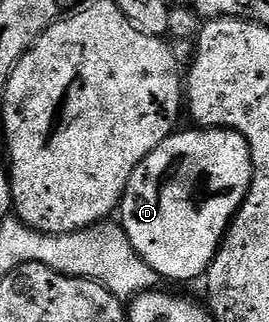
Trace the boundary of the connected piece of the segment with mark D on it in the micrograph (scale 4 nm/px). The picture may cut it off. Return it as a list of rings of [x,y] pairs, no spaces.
[[[189,127],[186,133],[181,132],[173,132],[135,167],[121,197],[119,224],[125,229],[131,246],[161,279],[193,281],[208,274],[209,264],[221,248],[233,216],[245,202],[253,182],[253,160],[247,139],[235,129]]]

